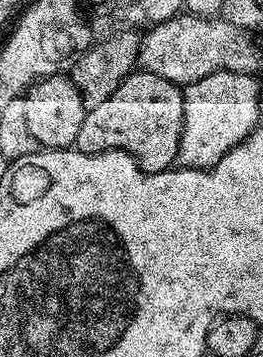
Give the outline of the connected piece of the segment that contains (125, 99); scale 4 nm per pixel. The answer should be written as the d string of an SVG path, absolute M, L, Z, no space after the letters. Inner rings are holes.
M138 69L120 84L116 93L112 93L112 97L108 97L108 101L100 101L100 105L87 110L84 125L80 125L80 133L76 133L74 147L86 155L98 155L101 151L123 151L138 162L140 169L144 169L147 173L160 173L171 170L178 162L183 125L182 87L164 77L156 77L156 73Z

